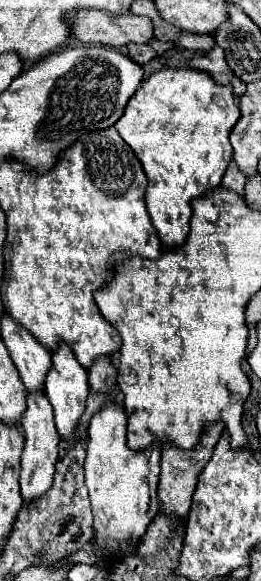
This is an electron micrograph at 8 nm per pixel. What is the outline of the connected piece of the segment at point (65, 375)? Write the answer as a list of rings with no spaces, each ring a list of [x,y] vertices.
[[[60,346],[60,350],[52,352],[52,370],[48,370],[48,378],[44,382],[46,396],[50,404],[54,406],[54,418],[56,418],[56,428],[60,436],[72,436],[76,430],[76,424],[84,412],[86,396],[88,396],[88,378],[86,370],[76,362],[72,350],[68,346]]]

